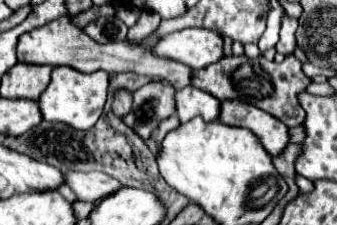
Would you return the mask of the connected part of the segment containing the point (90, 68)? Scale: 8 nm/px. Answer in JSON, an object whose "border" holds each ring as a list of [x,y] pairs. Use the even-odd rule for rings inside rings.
{"border":[[[67,16],[51,20],[49,24],[43,24],[41,28],[23,34],[17,44],[17,58],[19,58],[19,62],[27,62],[27,64],[69,66],[83,74],[105,70],[107,74],[133,72],[133,74],[143,74],[143,76],[151,76],[151,78],[165,78],[177,90],[183,86],[189,86],[189,80],[191,80],[189,66],[175,62],[175,60],[167,60],[163,56],[157,56],[153,52],[153,46],[145,48],[145,46],[141,46],[137,42],[129,42],[129,40],[113,42],[113,44],[97,44],[95,40],[85,36],[85,32],[81,28],[77,28]]]}

